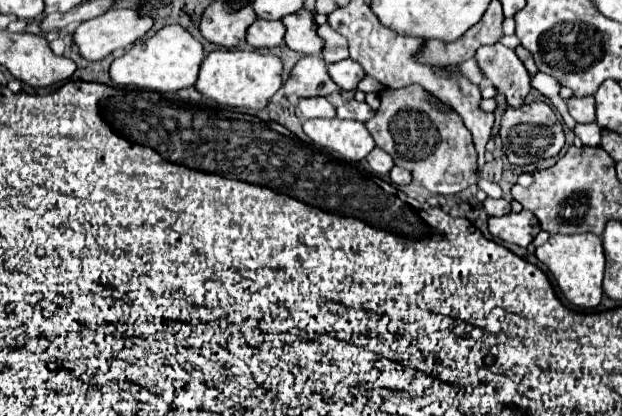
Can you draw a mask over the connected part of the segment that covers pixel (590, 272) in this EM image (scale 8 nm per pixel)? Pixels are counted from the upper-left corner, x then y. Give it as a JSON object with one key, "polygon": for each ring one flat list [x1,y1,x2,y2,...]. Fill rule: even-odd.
{"polygon":[[581,233,581,235,551,235,549,241,541,247,537,247,537,259,551,271,555,277,561,293,565,299,581,309,593,309,601,303,603,289,603,271,605,271,605,255,601,237,593,233]]}

